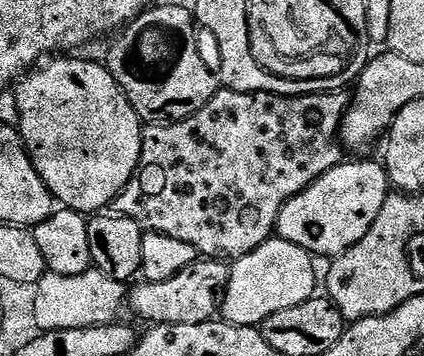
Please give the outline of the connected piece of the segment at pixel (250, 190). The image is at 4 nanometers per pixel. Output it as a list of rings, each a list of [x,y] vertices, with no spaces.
[[[219,89],[214,96],[195,115],[187,119],[178,119],[175,123],[156,123],[147,126],[142,133],[142,152],[140,161],[136,165],[134,175],[128,181],[128,185],[114,199],[112,207],[117,214],[128,217],[140,225],[143,232],[155,231],[168,237],[176,237],[176,241],[188,241],[198,250],[202,257],[225,257],[233,261],[239,255],[246,255],[254,251],[264,241],[268,241],[276,231],[278,218],[282,212],[282,206],[292,197],[296,197],[308,185],[312,185],[324,173],[337,167],[344,159],[344,148],[340,142],[340,128],[342,115],[348,106],[347,96],[342,93],[323,93],[321,95],[270,95],[266,91],[232,91]]]

